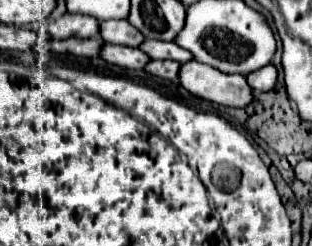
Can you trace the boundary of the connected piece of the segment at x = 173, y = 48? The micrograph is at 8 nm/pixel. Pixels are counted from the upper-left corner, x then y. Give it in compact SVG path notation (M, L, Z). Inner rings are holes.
M143 40L143 44L139 46L147 56L151 56L153 60L177 60L177 62L189 62L193 60L193 54L183 50L181 46L177 46L175 42L163 42L163 40Z

